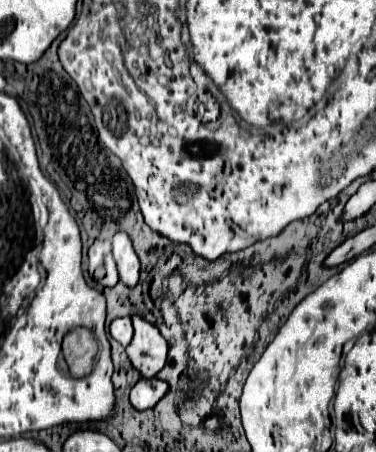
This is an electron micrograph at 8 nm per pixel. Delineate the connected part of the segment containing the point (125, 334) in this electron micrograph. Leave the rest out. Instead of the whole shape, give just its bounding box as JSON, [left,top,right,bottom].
[110,317,132,345]

